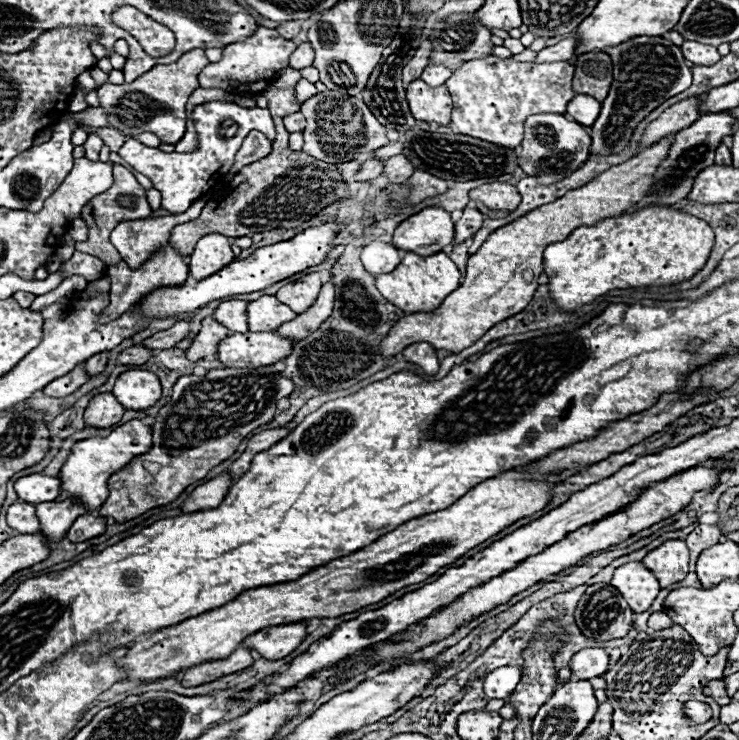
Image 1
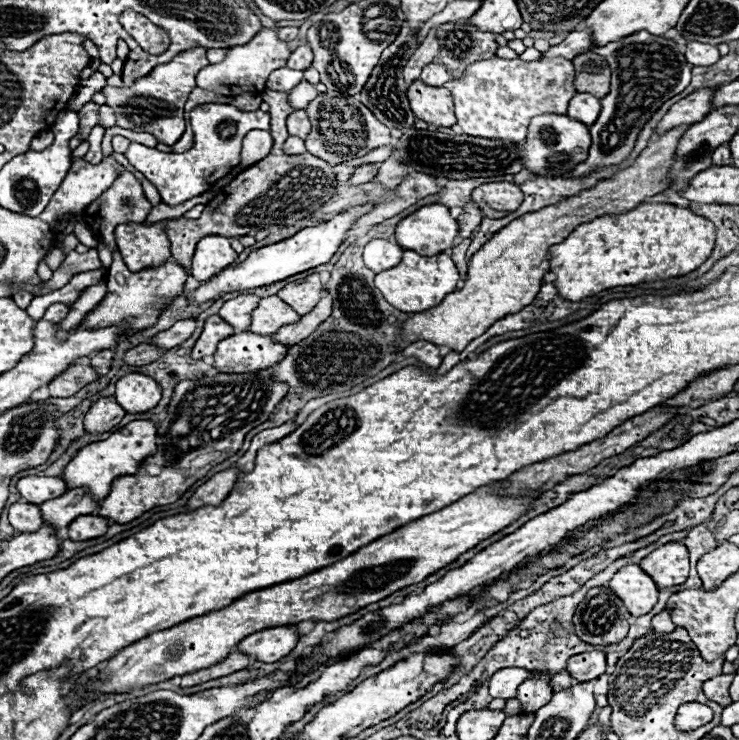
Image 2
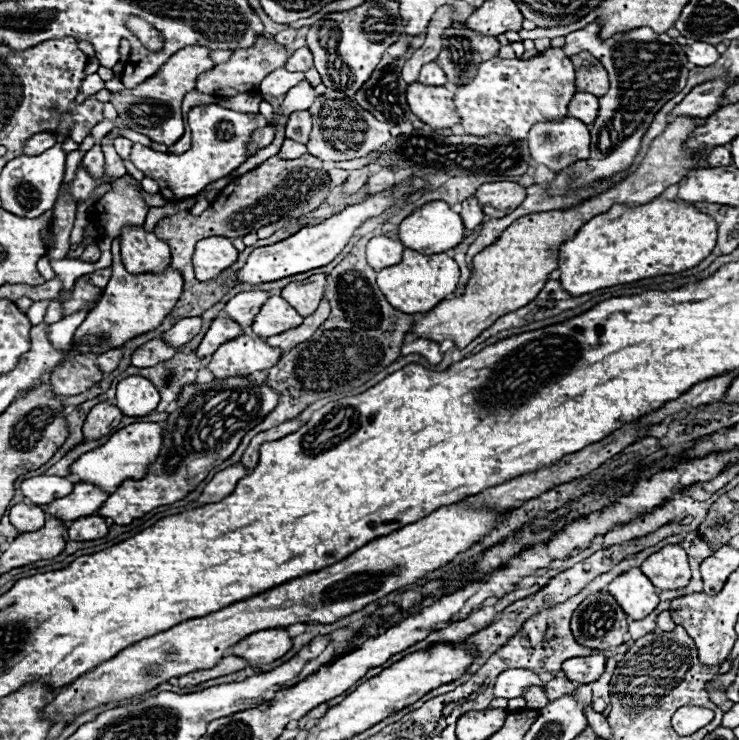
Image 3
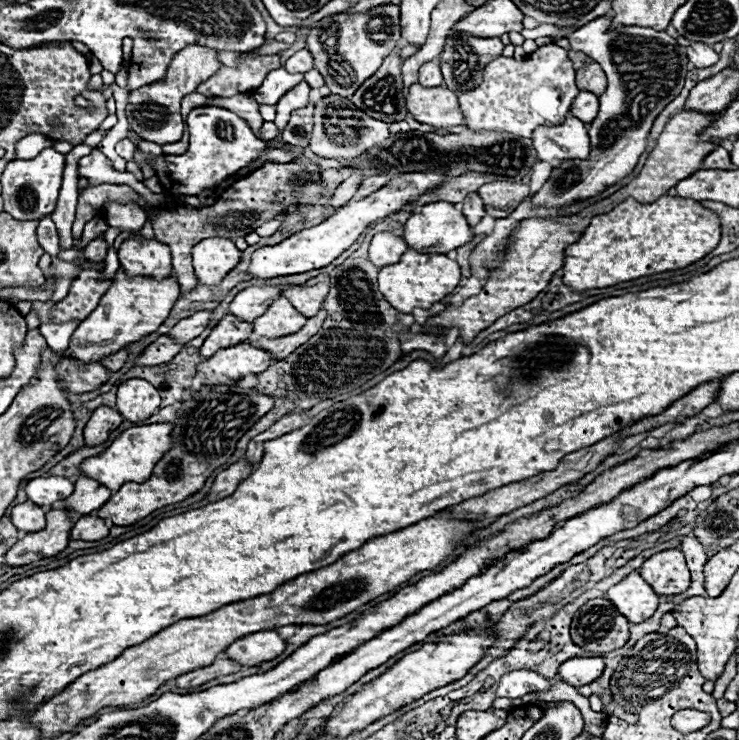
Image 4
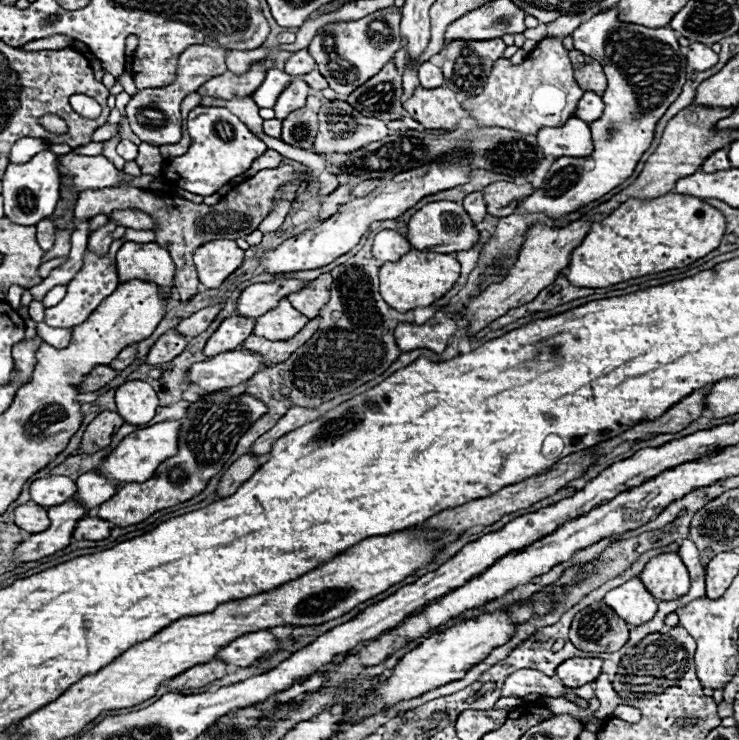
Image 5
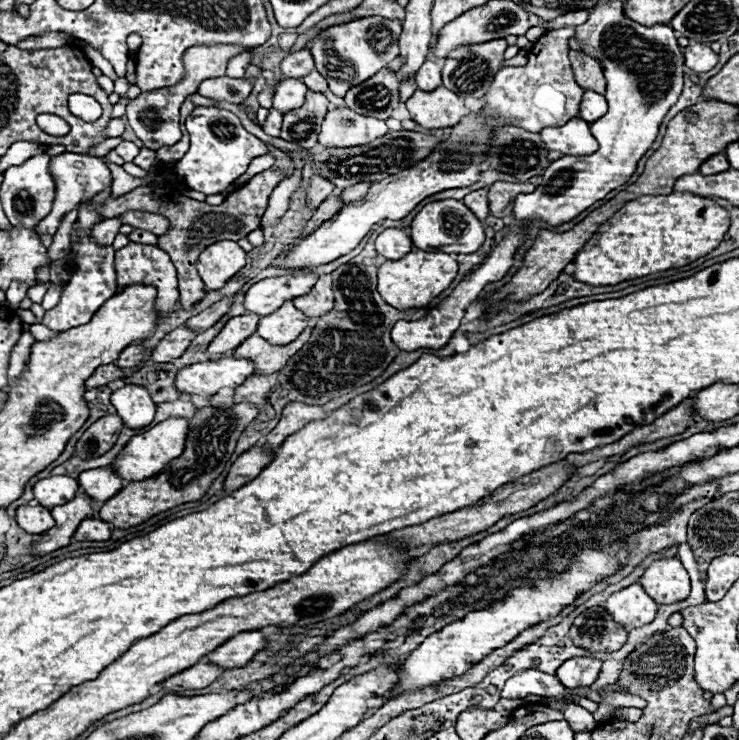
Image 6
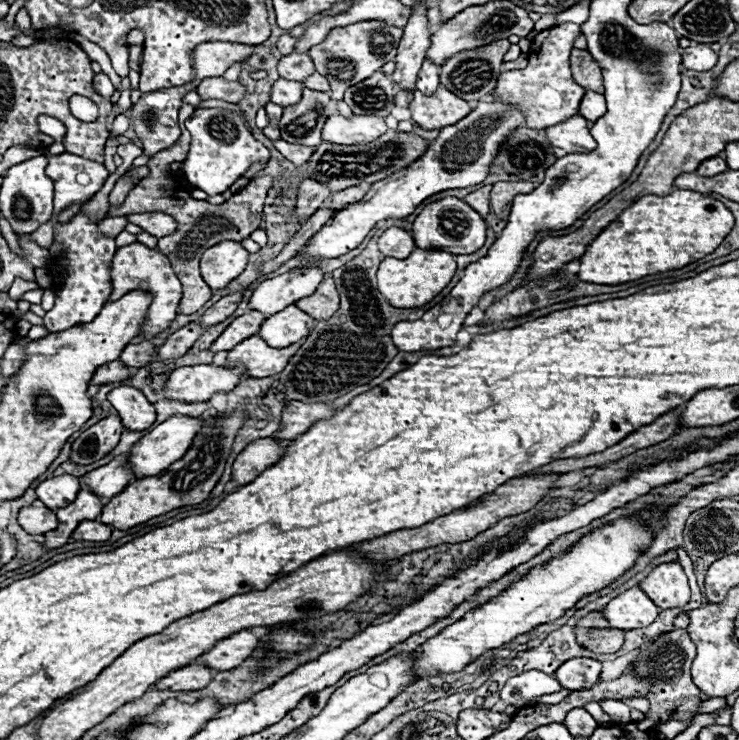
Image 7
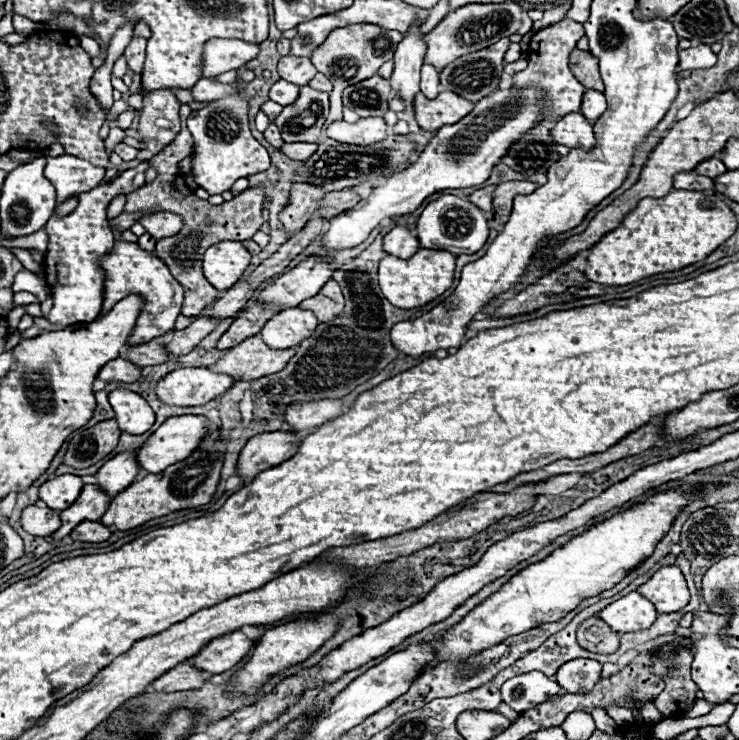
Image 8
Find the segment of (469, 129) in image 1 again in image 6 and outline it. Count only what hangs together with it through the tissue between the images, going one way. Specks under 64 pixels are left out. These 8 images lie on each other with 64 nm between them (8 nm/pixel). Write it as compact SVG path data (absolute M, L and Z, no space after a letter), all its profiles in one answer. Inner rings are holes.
M574 26L548 30L534 42L526 66L502 66L496 72L488 94L482 98L488 116L528 132L540 132L548 126L562 126L578 116L584 90L574 82L568 60L568 40L574 36L574 32Z

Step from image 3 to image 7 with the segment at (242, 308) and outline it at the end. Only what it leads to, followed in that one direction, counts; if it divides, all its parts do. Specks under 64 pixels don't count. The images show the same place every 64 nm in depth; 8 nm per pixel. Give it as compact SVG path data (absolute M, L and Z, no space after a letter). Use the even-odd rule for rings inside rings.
M318 266L294 268L282 276L264 280L252 292L250 308L260 310L266 316L276 314L282 308L296 304L306 296L312 296L322 280L324 280L324 272Z

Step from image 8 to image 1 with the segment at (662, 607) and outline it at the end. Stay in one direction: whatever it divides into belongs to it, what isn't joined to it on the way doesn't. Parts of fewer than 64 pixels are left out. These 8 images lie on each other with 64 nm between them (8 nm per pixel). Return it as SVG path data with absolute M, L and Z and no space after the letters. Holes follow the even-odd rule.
M668 540L642 558L642 564L658 576L662 588L682 582L688 574L688 546L684 540Z

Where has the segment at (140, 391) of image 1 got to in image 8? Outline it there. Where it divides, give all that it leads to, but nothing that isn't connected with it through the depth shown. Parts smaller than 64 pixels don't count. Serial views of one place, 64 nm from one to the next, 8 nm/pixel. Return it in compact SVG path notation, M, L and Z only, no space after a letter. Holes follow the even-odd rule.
M112 390L108 394L108 402L114 408L114 418L118 428L126 434L144 434L154 424L154 412L148 402L130 390Z

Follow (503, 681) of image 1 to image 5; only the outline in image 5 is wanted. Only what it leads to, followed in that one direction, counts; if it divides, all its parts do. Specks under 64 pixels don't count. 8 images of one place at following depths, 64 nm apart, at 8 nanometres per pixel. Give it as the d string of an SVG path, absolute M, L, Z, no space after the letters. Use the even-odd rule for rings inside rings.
M532 668L516 670L514 674L510 674L506 678L504 688L502 688L502 696L524 698L528 694L540 694L540 696L558 698L558 696L566 694L566 688L558 678L546 676L546 674L542 674L538 670L532 670Z

